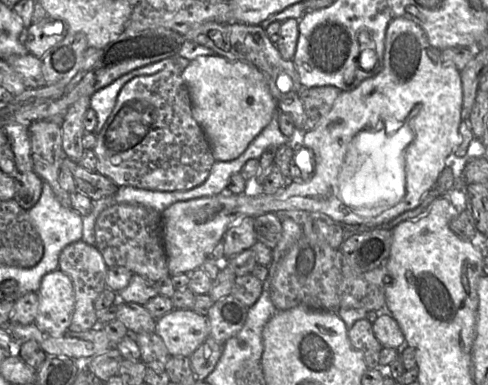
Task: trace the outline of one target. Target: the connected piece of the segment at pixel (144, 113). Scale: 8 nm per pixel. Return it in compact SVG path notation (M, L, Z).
M169 71L138 76L123 86L111 115L97 135L93 151L98 160L96 172L118 187L161 192L188 191L200 186L216 161L203 129L193 118L191 97L182 76Z

